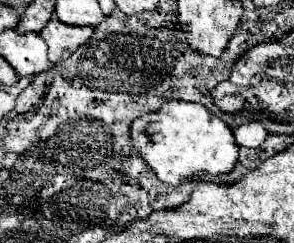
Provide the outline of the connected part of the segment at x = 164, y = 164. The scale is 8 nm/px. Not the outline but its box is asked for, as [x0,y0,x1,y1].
[131,101,239,187]

